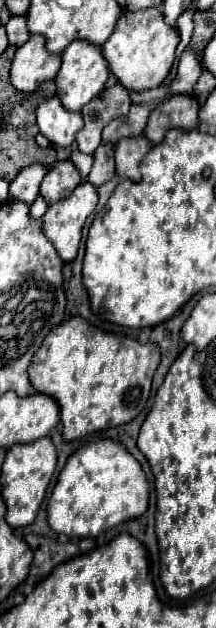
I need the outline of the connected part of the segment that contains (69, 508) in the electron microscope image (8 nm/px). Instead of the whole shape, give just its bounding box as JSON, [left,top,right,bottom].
[48,438,148,538]

